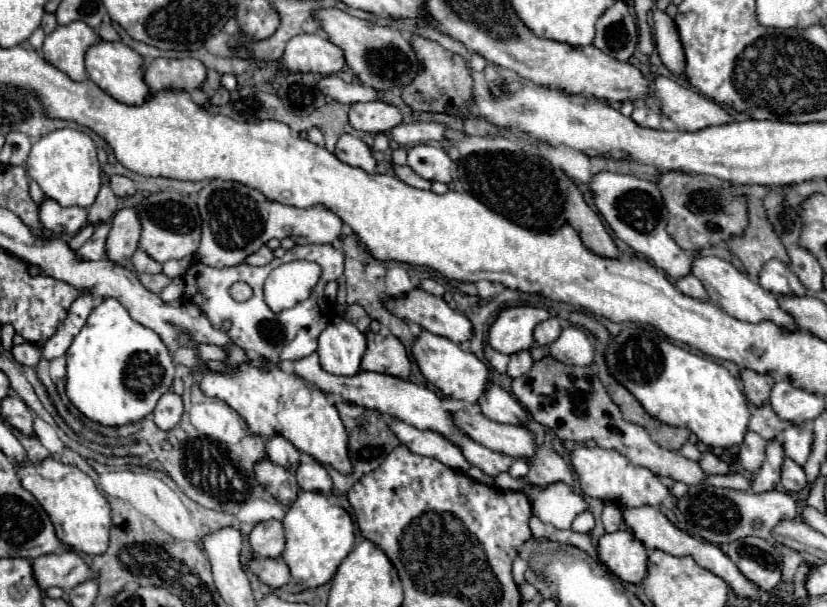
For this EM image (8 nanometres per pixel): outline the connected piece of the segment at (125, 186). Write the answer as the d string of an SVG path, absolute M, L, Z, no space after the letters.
M110 175L108 179L110 179L110 185L112 185L116 196L126 197L126 195L134 195L134 193L136 193L132 179L122 177L122 175Z

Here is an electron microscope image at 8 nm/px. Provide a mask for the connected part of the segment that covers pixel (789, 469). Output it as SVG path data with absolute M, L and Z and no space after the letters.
M784 459L784 465L782 465L782 487L790 493L798 493L804 485L806 485L806 475L804 475L804 469L798 467L792 459Z

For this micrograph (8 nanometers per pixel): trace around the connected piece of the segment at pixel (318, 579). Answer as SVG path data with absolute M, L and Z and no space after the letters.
M300 491L282 525L286 533L282 559L286 561L294 583L300 583L306 589L316 589L328 583L354 545L354 523L350 515L342 507L330 505L328 497L322 493Z

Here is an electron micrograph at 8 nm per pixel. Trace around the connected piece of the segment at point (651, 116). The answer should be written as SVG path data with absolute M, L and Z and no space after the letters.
M638 105L632 113L632 121L640 127L646 127L646 129L660 129L660 115L654 113L650 107L646 105Z

